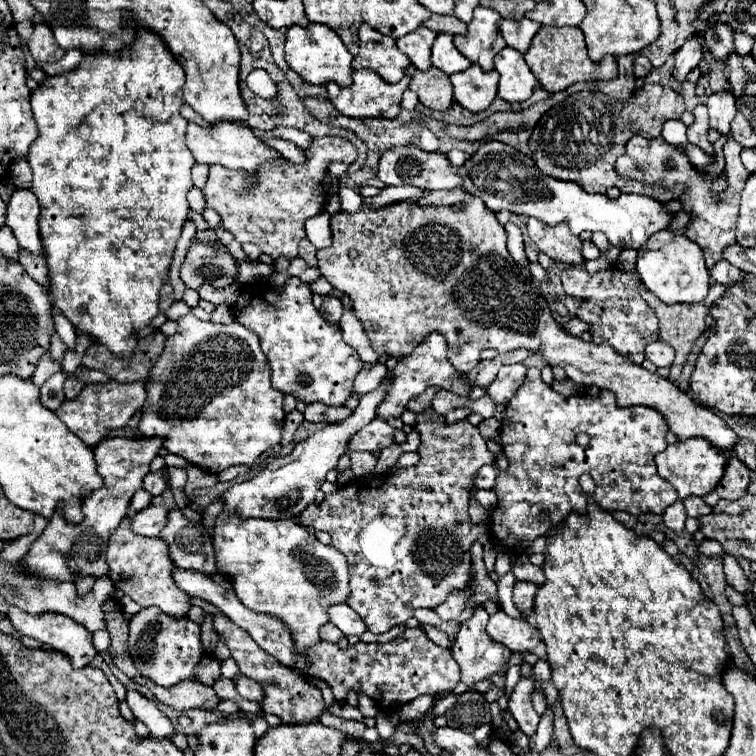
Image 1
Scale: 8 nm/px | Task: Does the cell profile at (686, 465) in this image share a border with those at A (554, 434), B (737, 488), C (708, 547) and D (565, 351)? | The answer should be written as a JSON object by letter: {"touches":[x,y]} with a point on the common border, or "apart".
{"A":{"touches":[661,476]},"B":{"touches":[719,478]},"C":"apart","D":{"touches":[708,442]}}

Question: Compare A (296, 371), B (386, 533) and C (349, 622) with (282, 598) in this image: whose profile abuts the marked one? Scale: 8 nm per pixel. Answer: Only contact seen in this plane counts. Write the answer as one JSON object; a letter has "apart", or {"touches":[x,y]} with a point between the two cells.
{"A":"apart","B":{"touches":[348,569]},"C":{"touches":[330,607]}}

